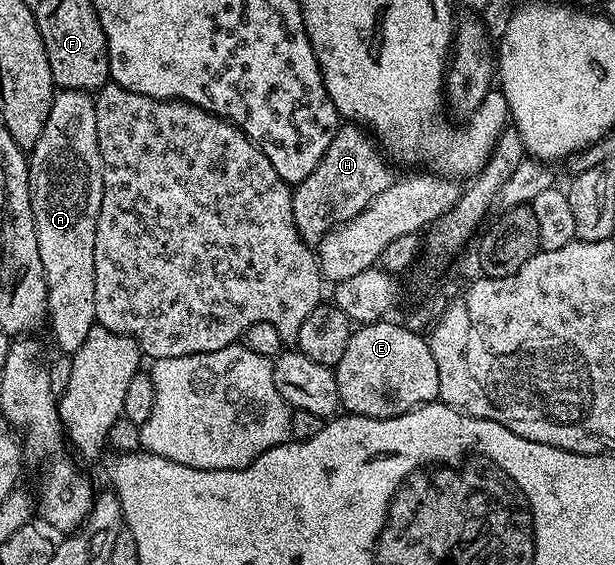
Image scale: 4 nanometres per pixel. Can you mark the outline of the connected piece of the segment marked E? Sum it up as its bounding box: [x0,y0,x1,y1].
[334,322,440,419]

